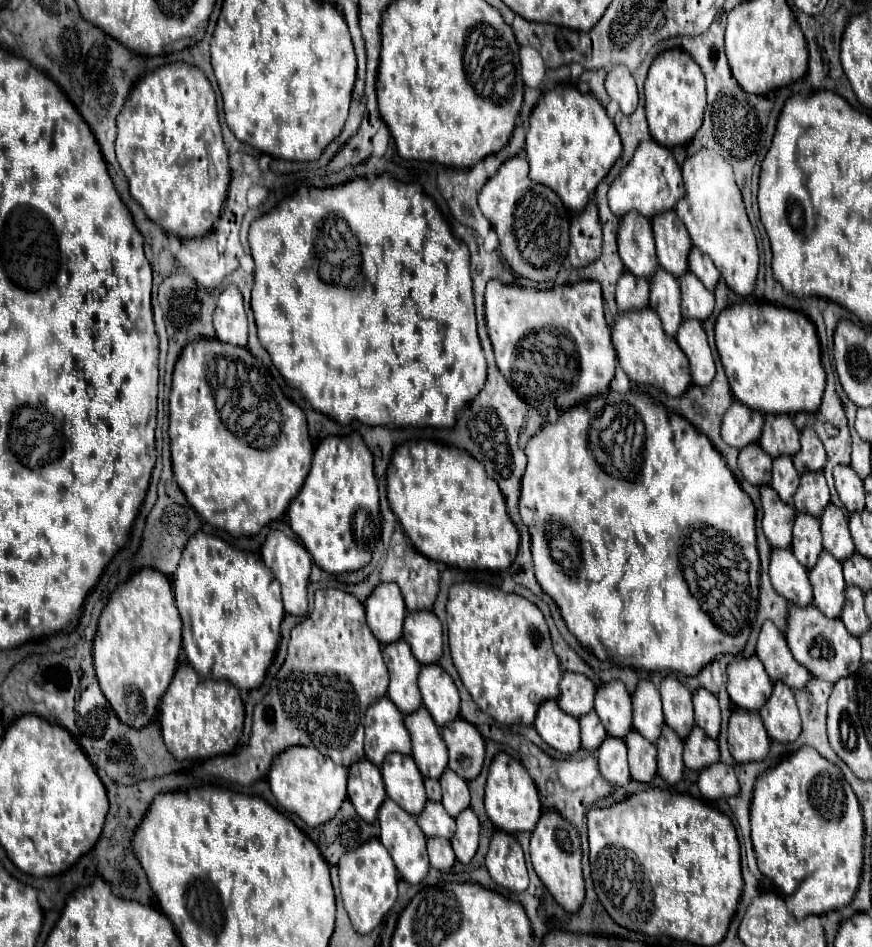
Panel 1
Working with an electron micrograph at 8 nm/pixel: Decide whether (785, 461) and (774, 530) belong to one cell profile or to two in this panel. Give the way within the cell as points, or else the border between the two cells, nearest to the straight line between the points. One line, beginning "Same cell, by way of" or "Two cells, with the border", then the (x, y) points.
Two cells, with the border (769, 485), (772, 486), (772, 489), (776, 491), (778, 497), (782, 501), (784, 501), (784, 503), (792, 503)

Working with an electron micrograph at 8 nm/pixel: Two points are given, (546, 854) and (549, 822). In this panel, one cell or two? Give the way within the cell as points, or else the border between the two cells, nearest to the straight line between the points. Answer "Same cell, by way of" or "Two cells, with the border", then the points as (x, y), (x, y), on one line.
Same cell, by way of (545, 837), (541, 823)

